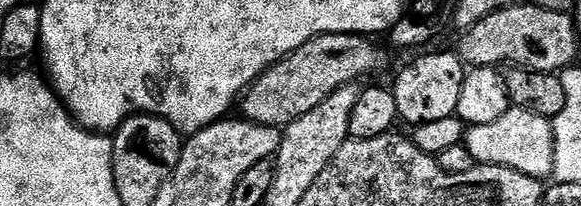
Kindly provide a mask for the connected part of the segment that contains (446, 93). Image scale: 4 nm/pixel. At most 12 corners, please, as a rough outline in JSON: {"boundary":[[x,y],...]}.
{"boundary":[[453,50],[412,60],[392,82],[399,120],[457,112],[467,64]]}

